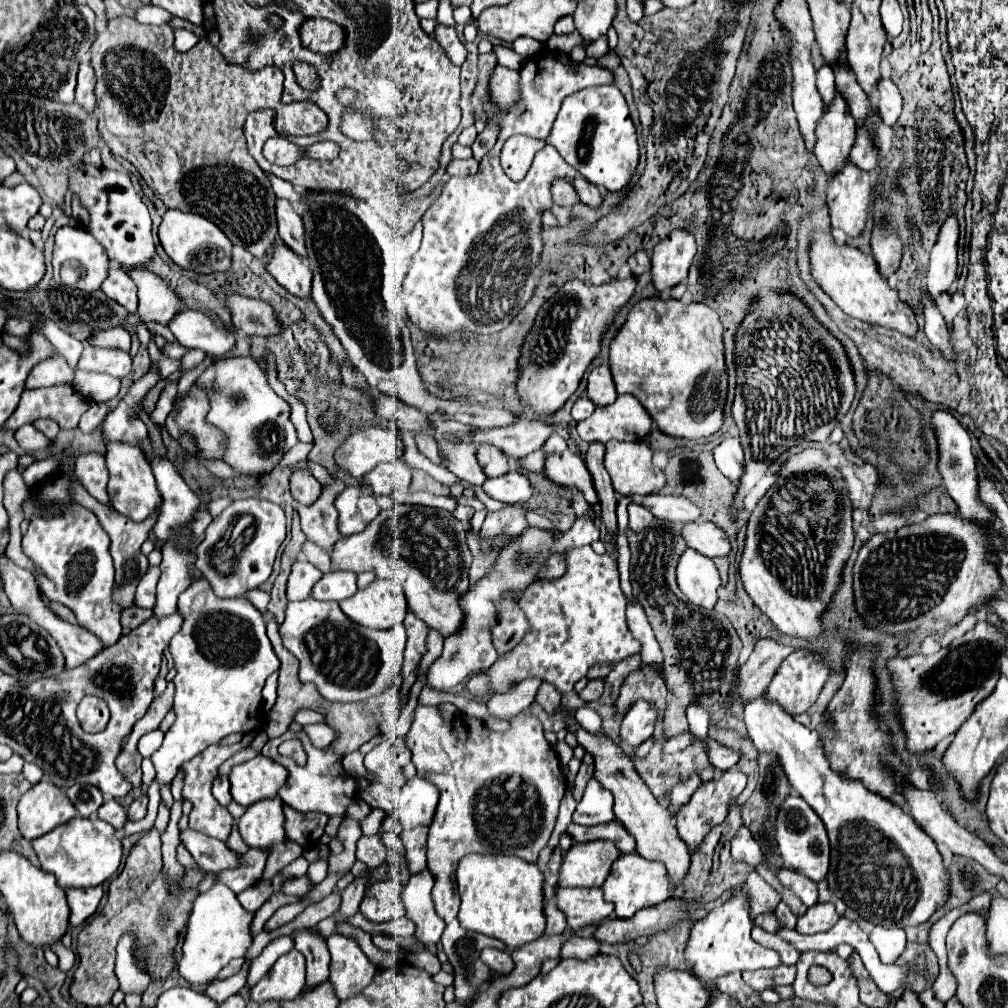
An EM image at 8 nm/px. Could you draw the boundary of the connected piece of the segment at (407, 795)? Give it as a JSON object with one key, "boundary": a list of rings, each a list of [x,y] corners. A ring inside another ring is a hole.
{"boundary":[[[415,776],[403,786],[401,798],[391,816],[399,820],[403,830],[429,826],[433,822],[433,812],[437,810],[437,804],[439,790],[427,780]]]}

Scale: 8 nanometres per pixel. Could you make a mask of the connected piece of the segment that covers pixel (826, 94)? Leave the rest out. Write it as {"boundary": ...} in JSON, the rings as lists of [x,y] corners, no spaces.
{"boundary":[[[823,64],[821,68],[817,68],[817,90],[823,96],[823,104],[827,106],[833,96],[835,96],[835,76],[833,76],[833,68]]]}

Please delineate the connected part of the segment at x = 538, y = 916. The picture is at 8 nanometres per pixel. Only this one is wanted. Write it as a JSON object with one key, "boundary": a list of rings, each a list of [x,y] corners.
{"boundary":[[[471,854],[459,862],[455,880],[461,896],[459,922],[465,930],[499,938],[509,950],[543,934],[543,874],[537,864],[529,864],[517,856]]]}

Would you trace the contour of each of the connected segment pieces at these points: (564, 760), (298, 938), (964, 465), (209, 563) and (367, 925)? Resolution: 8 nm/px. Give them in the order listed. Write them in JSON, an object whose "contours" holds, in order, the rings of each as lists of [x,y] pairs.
{"contours":[[[[563,740],[559,741],[554,747],[559,755],[560,763],[567,765],[567,763],[574,757],[573,749]]],[[[303,928],[293,932],[293,942],[299,952],[305,954],[307,958],[307,986],[317,986],[329,978],[329,950],[325,940],[313,930],[313,928]]],[[[947,410],[933,412],[931,426],[933,426],[935,438],[937,438],[937,452],[939,452],[937,470],[939,470],[943,482],[947,486],[949,496],[955,500],[955,504],[959,508],[959,514],[963,518],[967,518],[967,520],[979,520],[981,524],[985,524],[985,520],[989,522],[991,520],[989,508],[975,498],[975,492],[977,492],[977,464],[975,464],[975,458],[971,454],[971,438],[969,438],[969,432]]],[[[243,498],[231,502],[205,530],[203,542],[195,550],[195,566],[203,574],[203,578],[211,584],[213,592],[219,598],[245,598],[249,590],[259,588],[273,572],[273,562],[277,558],[277,550],[285,540],[285,512],[279,504],[259,498]]],[[[357,912],[355,916],[349,916],[347,920],[349,924],[365,930],[365,932],[371,932],[371,934],[385,934],[385,936],[397,937],[408,937],[413,936],[415,932],[415,924],[406,917],[397,918],[397,920],[389,920],[383,922],[383,924],[375,924],[370,920],[365,920],[361,916],[361,912]]]]}

